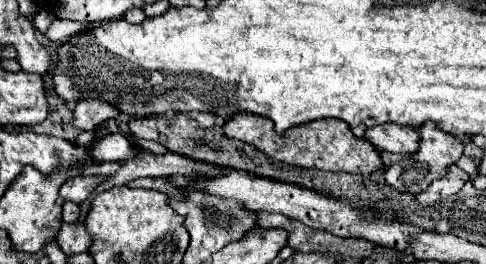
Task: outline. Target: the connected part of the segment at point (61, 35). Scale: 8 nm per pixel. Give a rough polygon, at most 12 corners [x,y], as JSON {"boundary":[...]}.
{"boundary":[[56,17],[44,31],[54,43],[64,43],[72,35],[90,29],[88,21]]}

